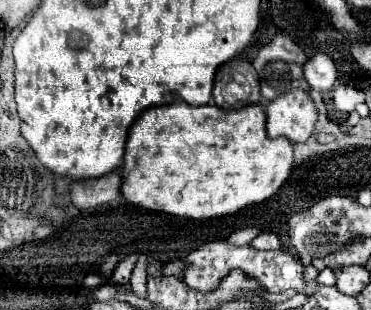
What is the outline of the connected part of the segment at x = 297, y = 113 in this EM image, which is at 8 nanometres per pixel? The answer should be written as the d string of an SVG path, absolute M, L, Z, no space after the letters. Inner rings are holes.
M291 89L273 99L267 115L259 103L223 111L217 105L193 107L179 97L171 105L149 107L129 129L121 193L133 205L195 221L229 215L231 207L237 211L237 207L261 203L289 177L293 143L313 135L317 117L317 107L303 89Z

